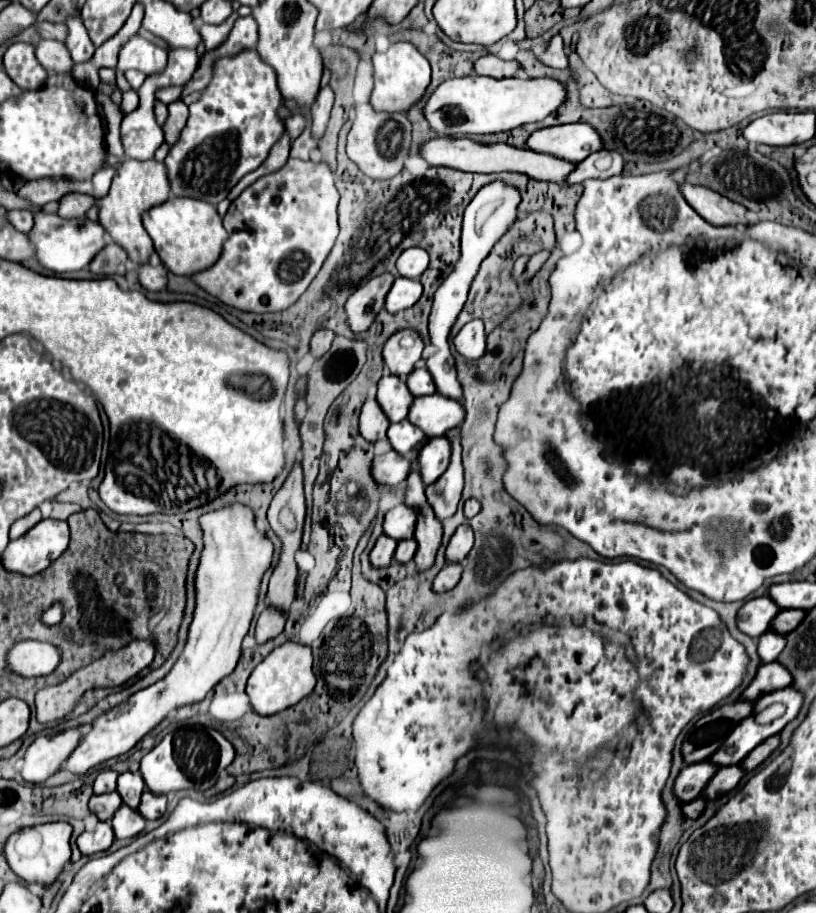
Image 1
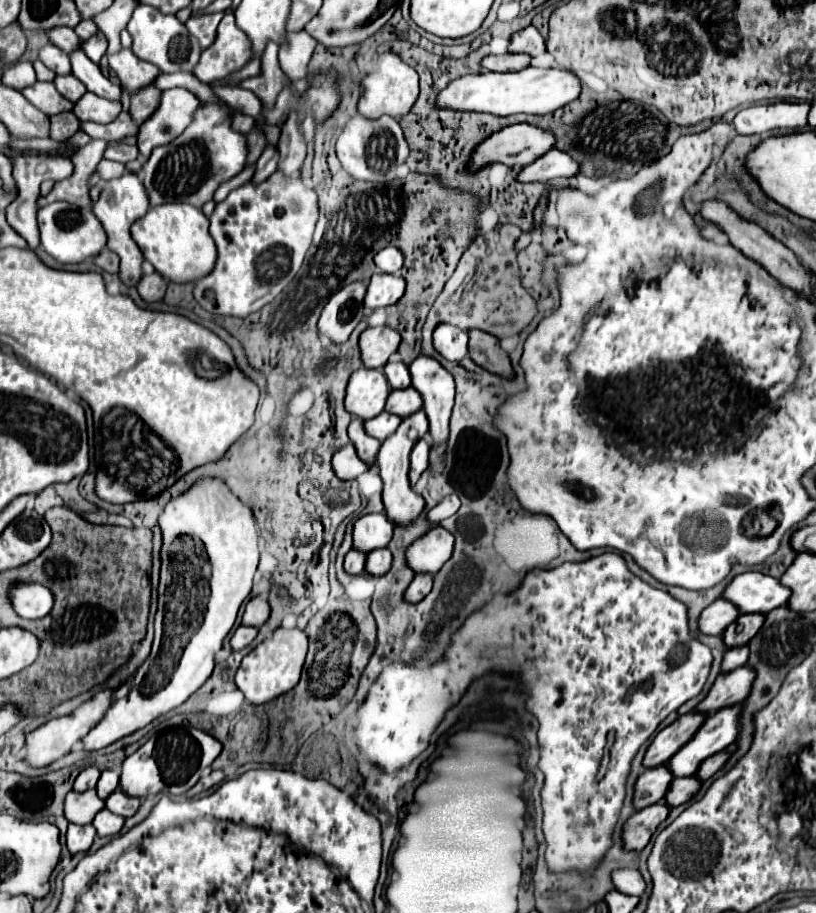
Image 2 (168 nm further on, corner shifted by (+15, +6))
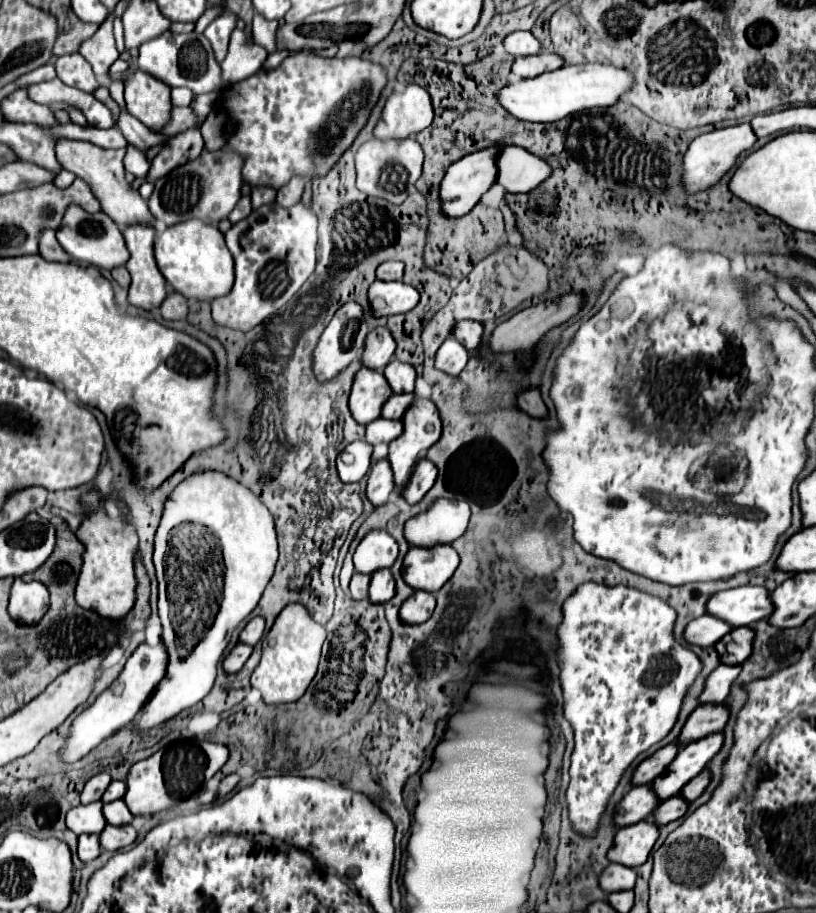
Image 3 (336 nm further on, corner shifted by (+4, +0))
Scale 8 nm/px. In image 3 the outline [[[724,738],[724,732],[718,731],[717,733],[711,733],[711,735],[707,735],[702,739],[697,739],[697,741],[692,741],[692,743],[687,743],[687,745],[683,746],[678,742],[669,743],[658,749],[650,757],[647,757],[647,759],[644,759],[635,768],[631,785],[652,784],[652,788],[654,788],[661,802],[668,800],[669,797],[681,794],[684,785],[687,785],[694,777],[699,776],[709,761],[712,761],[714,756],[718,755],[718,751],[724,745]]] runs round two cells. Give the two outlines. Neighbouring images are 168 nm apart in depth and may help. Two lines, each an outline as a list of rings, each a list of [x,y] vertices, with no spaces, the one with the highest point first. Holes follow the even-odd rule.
[[[718,731],[681,746],[676,759],[669,762],[668,768],[651,783],[660,801],[681,794],[684,785],[699,776],[709,761],[718,755],[724,738],[724,732]]]
[[[678,742],[669,743],[658,749],[654,754],[644,759],[634,770],[631,785],[651,784],[656,777],[659,777],[669,762],[676,759],[677,752],[680,752],[681,744]]]

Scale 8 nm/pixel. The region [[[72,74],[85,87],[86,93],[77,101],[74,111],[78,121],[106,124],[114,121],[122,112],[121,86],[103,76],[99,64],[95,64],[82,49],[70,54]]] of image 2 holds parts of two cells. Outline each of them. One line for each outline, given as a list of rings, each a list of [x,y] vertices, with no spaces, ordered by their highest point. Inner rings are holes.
[[[82,49],[70,54],[70,62],[72,74],[87,87],[87,91],[109,102],[121,101],[121,86],[103,76],[100,65],[95,64]]]
[[[86,93],[77,101],[74,111],[78,121],[92,121],[106,124],[114,121],[122,112],[120,102],[109,102],[93,93]]]

